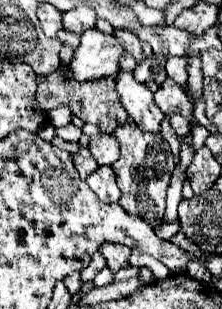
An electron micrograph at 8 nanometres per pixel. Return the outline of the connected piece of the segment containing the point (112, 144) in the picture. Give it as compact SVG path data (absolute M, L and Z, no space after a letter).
M109 134L91 136L87 148L91 150L91 154L97 160L97 164L111 166L119 158L119 142L117 142L115 136L109 136Z

